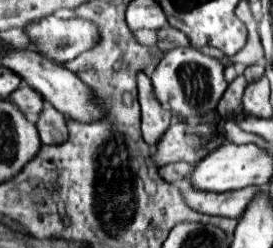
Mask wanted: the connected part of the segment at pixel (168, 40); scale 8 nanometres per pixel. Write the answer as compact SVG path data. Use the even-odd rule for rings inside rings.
M167 27L167 29L159 29L157 31L157 45L165 53L171 47L187 47L189 39L181 31L177 31L173 27Z

